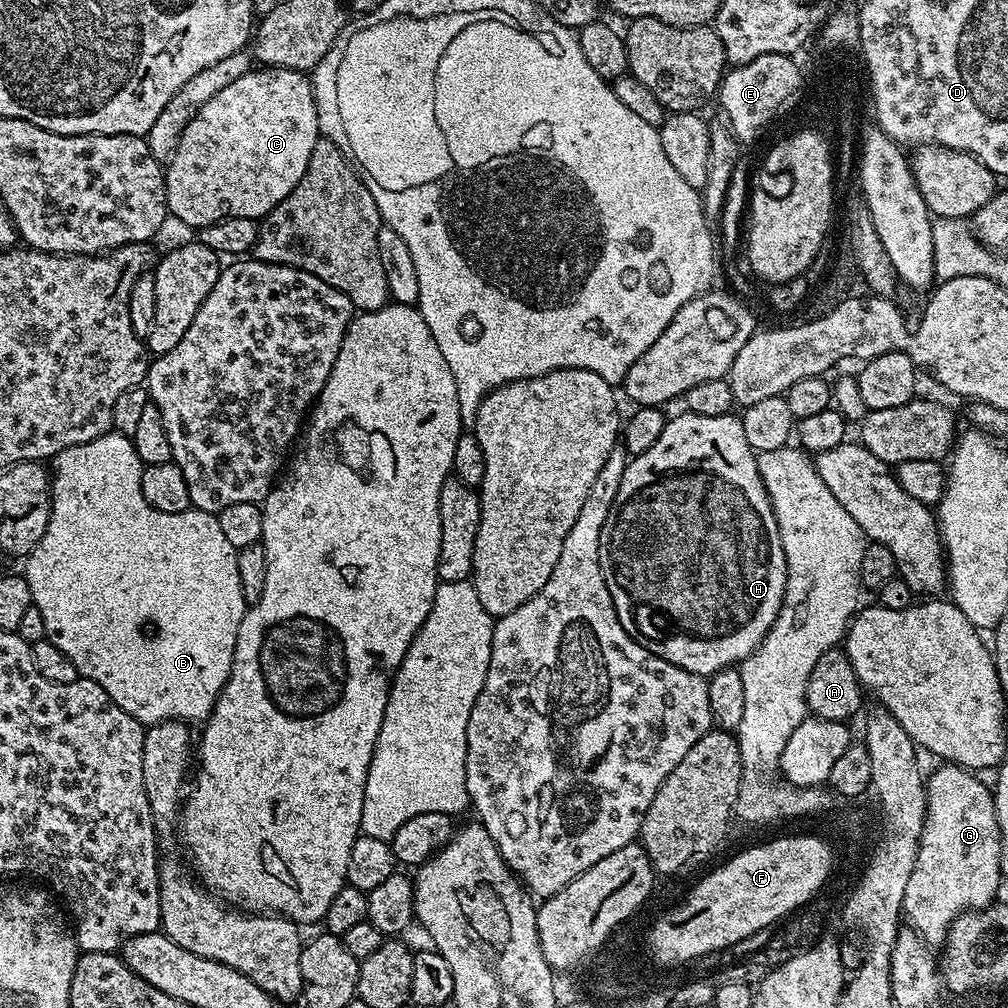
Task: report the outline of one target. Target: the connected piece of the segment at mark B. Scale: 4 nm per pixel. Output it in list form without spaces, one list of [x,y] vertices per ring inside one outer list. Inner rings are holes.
[[[110,430],[104,436],[94,438],[90,442],[82,442],[78,446],[70,446],[66,450],[62,450],[51,461],[50,464],[50,479],[52,481],[52,505],[50,506],[50,522],[46,526],[46,534],[42,534],[42,538],[38,542],[38,546],[34,546],[34,550],[28,553],[23,561],[22,575],[26,578],[26,582],[30,586],[30,594],[35,608],[42,614],[42,622],[46,622],[46,639],[54,642],[54,646],[58,646],[58,650],[62,650],[62,654],[66,654],[66,658],[70,658],[70,662],[74,662],[77,673],[83,679],[93,680],[98,682],[98,686],[102,686],[102,690],[106,690],[106,694],[110,694],[110,698],[118,706],[122,706],[122,710],[126,710],[126,714],[130,714],[135,720],[145,726],[160,724],[163,720],[182,720],[185,722],[203,722],[208,719],[212,713],[212,707],[216,704],[216,698],[221,690],[226,686],[228,675],[232,669],[232,659],[234,658],[234,650],[238,642],[238,626],[242,622],[246,605],[244,603],[244,595],[242,594],[242,578],[238,578],[238,558],[236,557],[237,549],[230,546],[230,541],[222,534],[222,526],[218,526],[218,515],[211,512],[203,512],[197,508],[189,507],[186,512],[178,514],[166,514],[162,510],[154,510],[150,506],[150,502],[146,502],[146,498],[142,494],[142,474],[144,473],[145,465],[138,458],[138,454],[132,445],[130,436],[123,436],[122,433]]]

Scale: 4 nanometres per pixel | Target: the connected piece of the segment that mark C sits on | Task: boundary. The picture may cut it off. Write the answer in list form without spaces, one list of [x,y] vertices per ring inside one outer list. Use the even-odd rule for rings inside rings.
[[[267,66],[249,70],[246,74],[242,74],[242,78],[234,78],[234,82],[230,82],[230,86],[218,90],[218,94],[214,94],[214,98],[210,98],[210,102],[206,102],[206,106],[202,106],[202,110],[198,110],[198,114],[190,122],[190,126],[186,126],[186,130],[182,130],[182,138],[174,150],[172,159],[167,161],[164,174],[168,211],[173,217],[177,216],[182,223],[189,224],[193,230],[205,228],[226,218],[250,218],[259,221],[267,216],[270,210],[274,210],[274,206],[281,204],[290,194],[290,190],[294,190],[294,186],[298,186],[298,182],[306,174],[310,154],[319,139],[321,139],[321,135],[318,114],[316,113],[316,96],[312,92],[312,81],[305,73],[295,72],[289,68]]]

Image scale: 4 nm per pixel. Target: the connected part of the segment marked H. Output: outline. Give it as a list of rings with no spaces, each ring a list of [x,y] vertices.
[[[687,410],[681,413],[681,416],[676,416],[673,420],[671,417],[665,423],[658,442],[654,442],[654,446],[650,446],[646,454],[638,454],[629,459],[622,474],[622,482],[618,486],[618,495],[614,497],[614,506],[610,506],[606,526],[602,526],[600,573],[606,578],[606,586],[610,590],[618,622],[622,622],[626,634],[630,634],[634,642],[650,650],[650,654],[690,674],[707,678],[718,670],[739,665],[747,660],[748,655],[760,645],[762,638],[766,638],[770,626],[774,626],[786,590],[786,554],[782,550],[782,538],[778,534],[778,522],[774,518],[768,491],[756,465],[757,453],[753,452],[750,442],[746,442],[740,416],[729,414],[706,418],[702,414]]]

